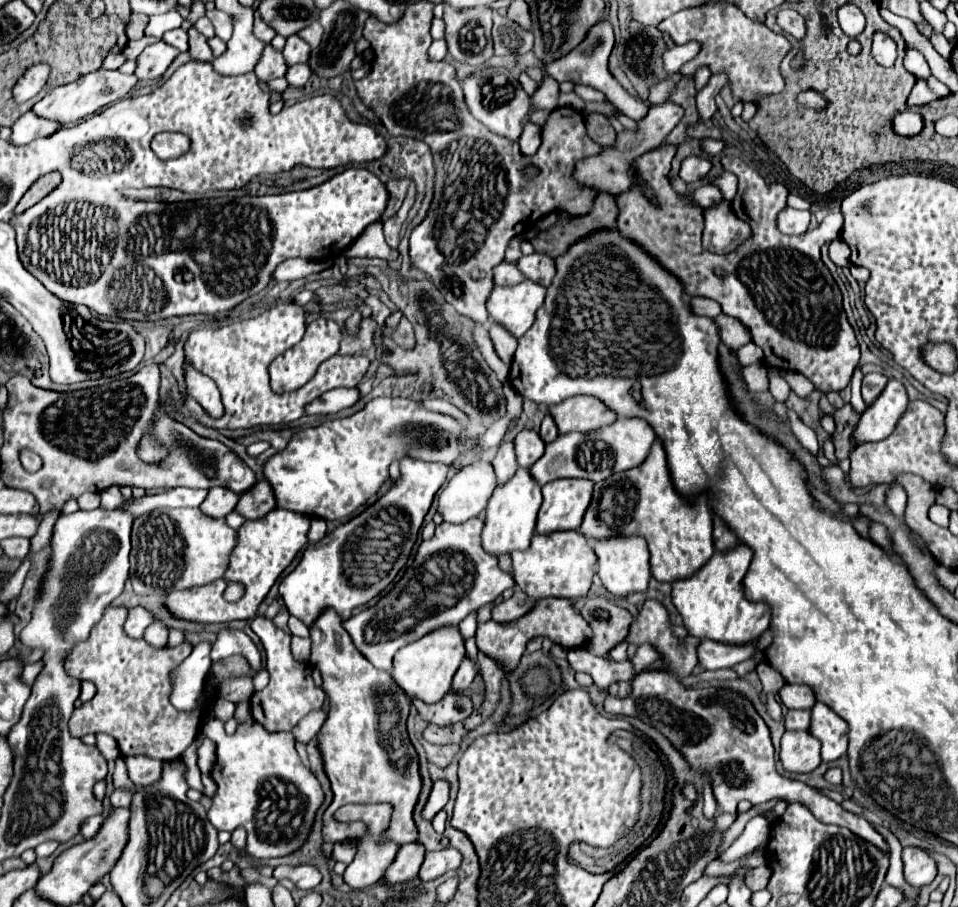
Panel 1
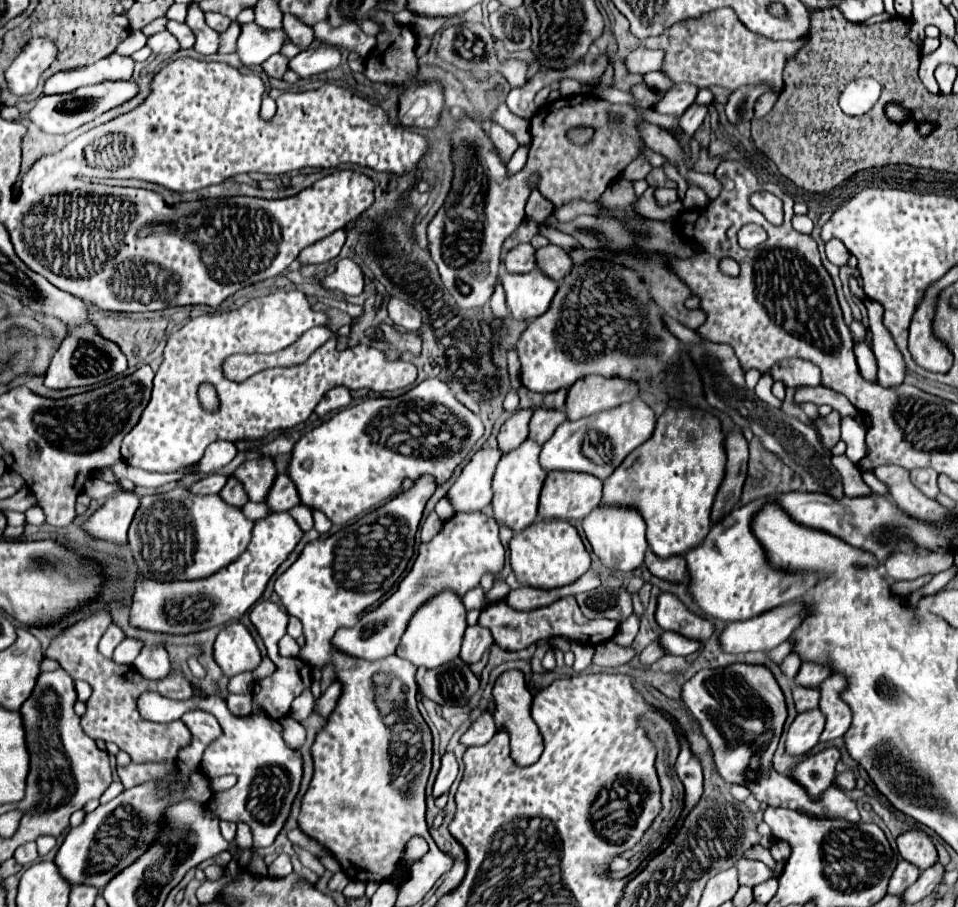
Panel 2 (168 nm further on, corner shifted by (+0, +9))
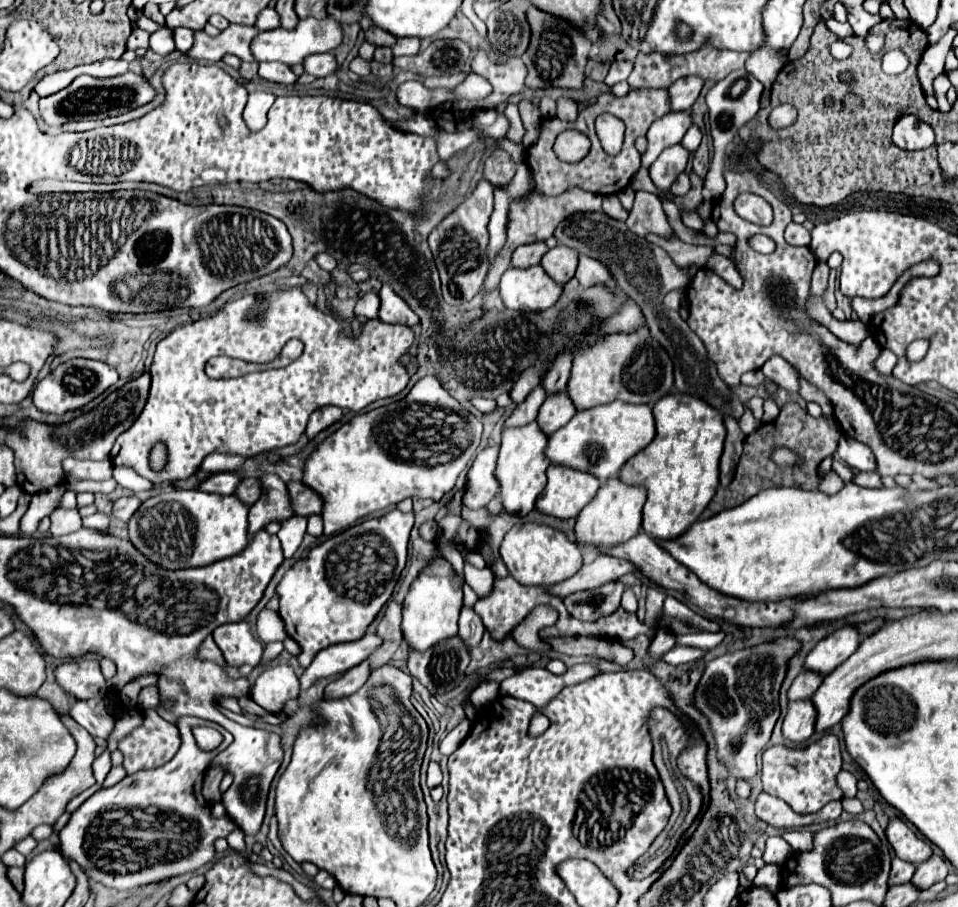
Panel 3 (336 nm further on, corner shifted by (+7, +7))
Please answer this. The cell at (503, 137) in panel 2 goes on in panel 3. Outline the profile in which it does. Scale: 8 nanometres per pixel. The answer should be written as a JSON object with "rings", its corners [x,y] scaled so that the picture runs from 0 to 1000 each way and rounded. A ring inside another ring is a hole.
{"rings":[[[517,164],[508,175],[506,175],[506,191],[504,195],[515,204],[515,206],[529,206],[531,200],[535,197],[540,189],[538,178],[533,171],[525,164]]]}

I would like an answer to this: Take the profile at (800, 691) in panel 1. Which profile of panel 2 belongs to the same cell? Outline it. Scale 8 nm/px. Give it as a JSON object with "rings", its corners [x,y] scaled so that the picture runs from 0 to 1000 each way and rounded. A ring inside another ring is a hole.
{"rings":[[[837,731],[829,753],[835,757],[846,757],[852,760],[856,757],[856,753],[866,746],[866,738],[862,733],[852,733],[852,731]]]}

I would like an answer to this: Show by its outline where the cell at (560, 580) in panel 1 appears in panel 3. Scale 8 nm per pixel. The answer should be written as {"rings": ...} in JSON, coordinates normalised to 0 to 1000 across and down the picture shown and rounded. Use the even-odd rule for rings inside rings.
{"rings":[[[544,577],[535,579],[533,585],[527,590],[521,612],[525,621],[529,623],[531,632],[544,643],[544,645],[579,645],[596,634],[600,634],[606,625],[606,607],[604,603],[592,594],[592,590],[584,583],[577,583],[573,579],[563,577]]]}

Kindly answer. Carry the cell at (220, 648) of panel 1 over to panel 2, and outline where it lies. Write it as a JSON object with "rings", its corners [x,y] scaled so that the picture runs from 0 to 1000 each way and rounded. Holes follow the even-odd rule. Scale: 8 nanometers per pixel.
{"rings":[[[236,687],[223,707],[223,729],[232,738],[232,744],[244,746],[257,740],[265,740],[273,723],[261,696],[253,687]]]}

